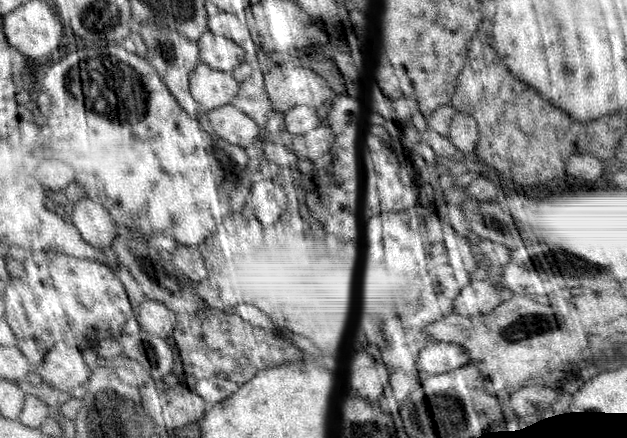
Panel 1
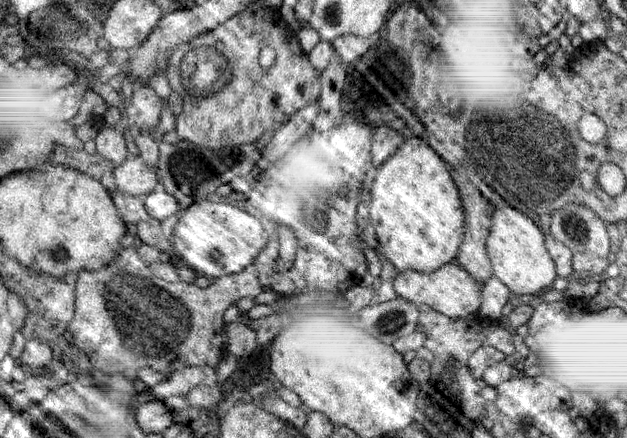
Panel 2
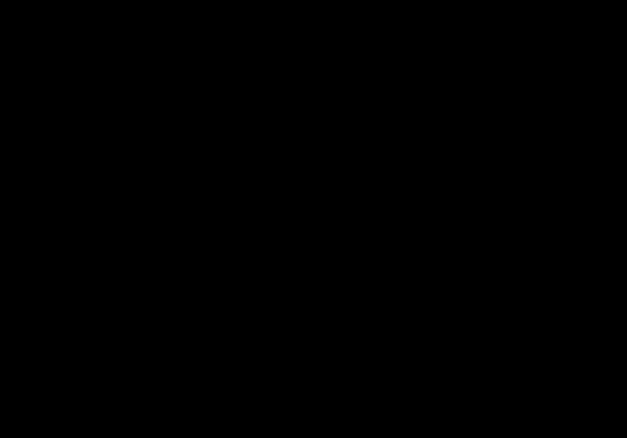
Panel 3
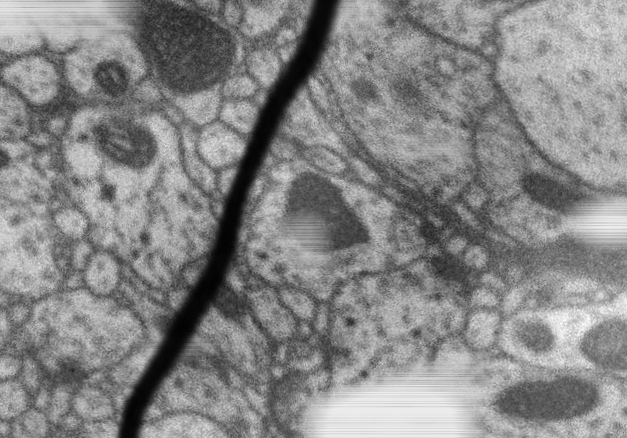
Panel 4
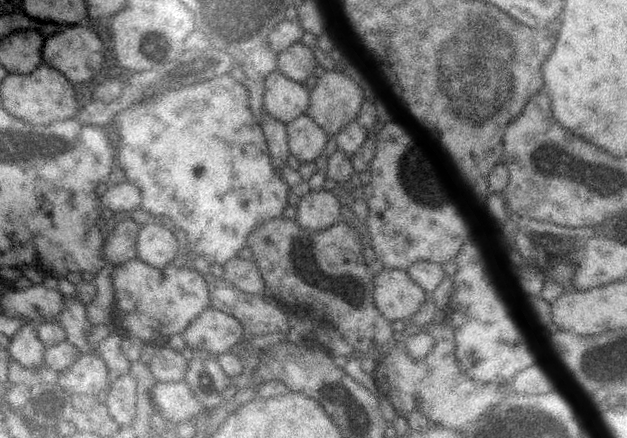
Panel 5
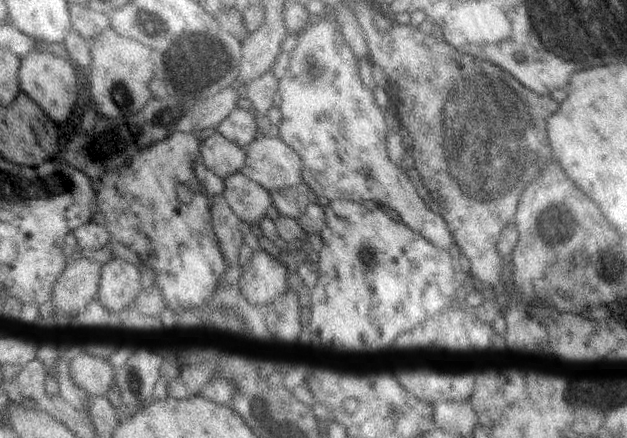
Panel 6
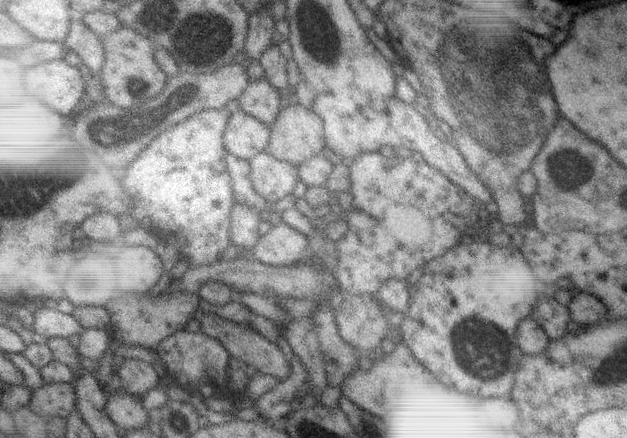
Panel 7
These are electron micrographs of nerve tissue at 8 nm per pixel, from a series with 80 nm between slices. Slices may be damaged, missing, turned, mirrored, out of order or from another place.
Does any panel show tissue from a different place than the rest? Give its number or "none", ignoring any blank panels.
2

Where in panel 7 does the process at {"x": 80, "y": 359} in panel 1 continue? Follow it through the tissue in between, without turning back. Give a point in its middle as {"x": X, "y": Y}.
{"x": 59, "y": 400}

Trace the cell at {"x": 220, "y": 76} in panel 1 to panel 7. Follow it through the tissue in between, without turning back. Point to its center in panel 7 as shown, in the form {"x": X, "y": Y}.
{"x": 245, "y": 136}

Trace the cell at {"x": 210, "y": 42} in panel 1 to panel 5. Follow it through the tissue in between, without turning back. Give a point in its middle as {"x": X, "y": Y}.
{"x": 298, "y": 62}

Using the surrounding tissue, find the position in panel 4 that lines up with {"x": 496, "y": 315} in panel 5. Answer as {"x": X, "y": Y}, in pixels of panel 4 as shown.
{"x": 358, "y": 358}

